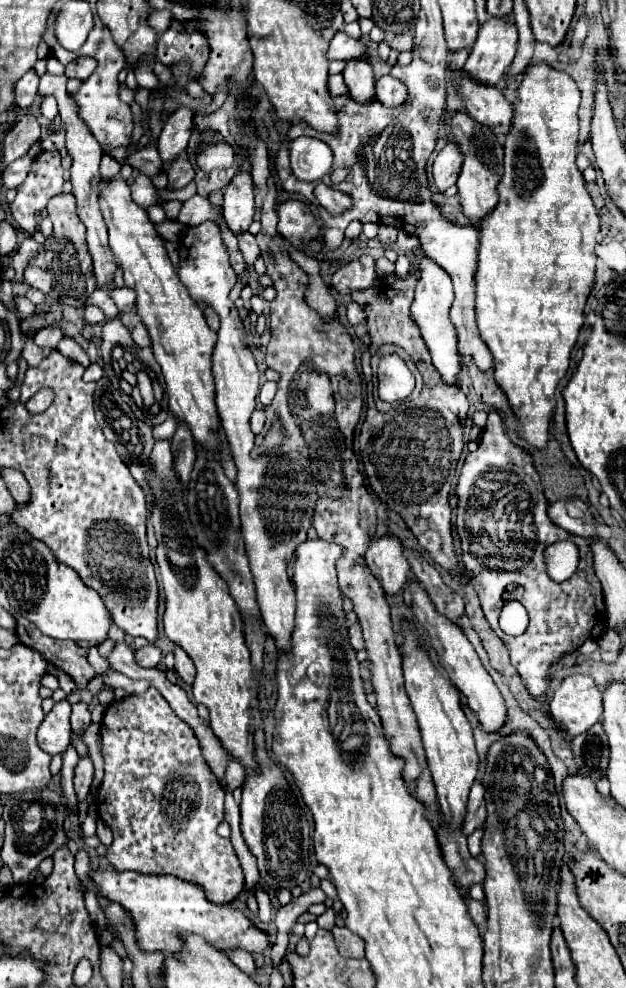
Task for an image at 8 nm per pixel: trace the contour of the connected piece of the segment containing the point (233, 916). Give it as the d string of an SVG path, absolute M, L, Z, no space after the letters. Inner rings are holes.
M99 868L91 870L89 878L97 886L99 896L119 904L131 916L137 946L145 952L179 952L183 948L183 942L179 940L181 932L199 934L217 950L243 948L247 952L263 952L269 946L265 932L255 928L241 910L233 908L231 904L209 902L201 888L195 884L185 884L185 880L177 880L175 876L145 876L139 872Z

